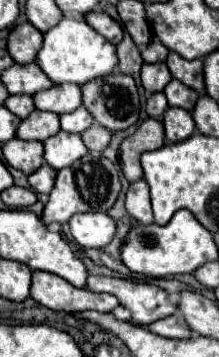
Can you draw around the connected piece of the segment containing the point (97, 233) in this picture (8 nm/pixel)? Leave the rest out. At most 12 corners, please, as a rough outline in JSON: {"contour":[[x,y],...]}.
{"contour":[[83,212],[69,220],[83,248],[103,248],[115,234],[105,212]]}

